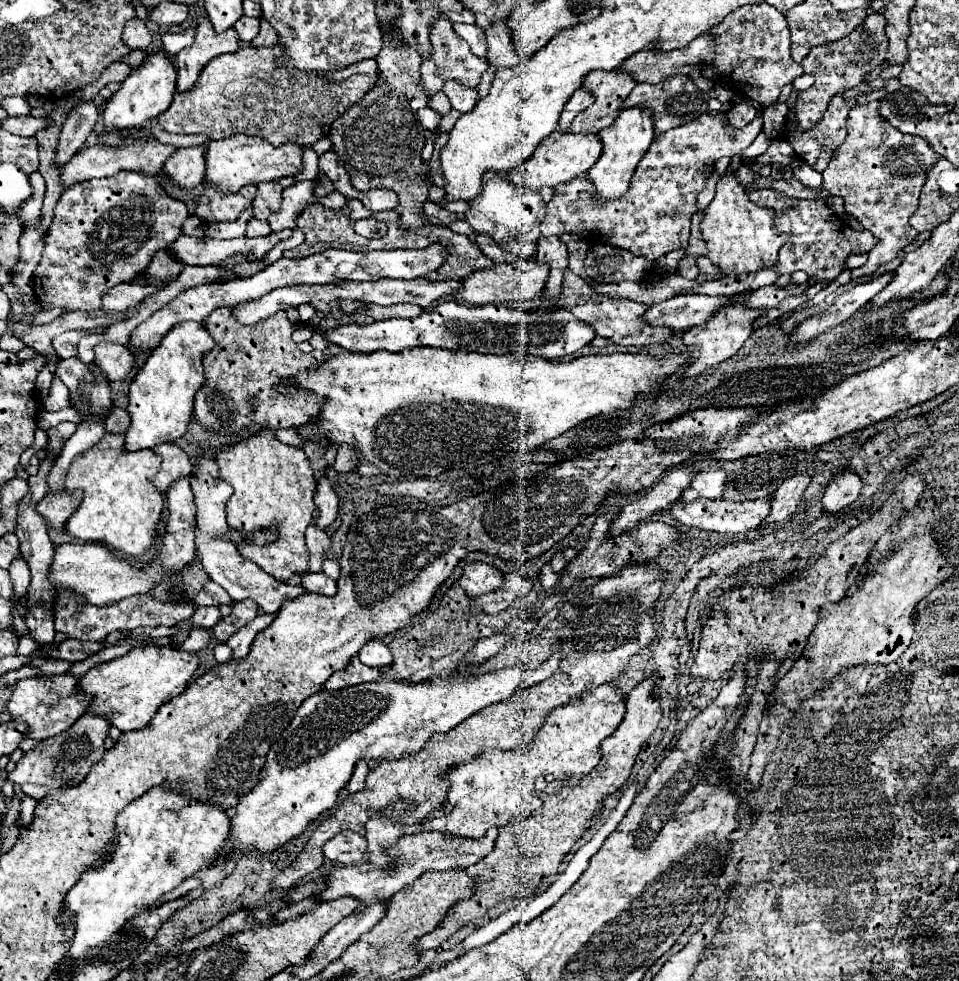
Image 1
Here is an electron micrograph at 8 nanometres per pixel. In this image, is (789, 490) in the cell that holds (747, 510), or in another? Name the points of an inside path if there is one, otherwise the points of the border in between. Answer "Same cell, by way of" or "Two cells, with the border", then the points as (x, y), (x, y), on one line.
Two cells, with the border (759, 529), (761, 522), (768, 516), (771, 498)

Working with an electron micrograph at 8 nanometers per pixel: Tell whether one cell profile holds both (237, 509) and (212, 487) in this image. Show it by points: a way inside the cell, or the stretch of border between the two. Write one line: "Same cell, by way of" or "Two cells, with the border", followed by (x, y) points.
Two cells, with the border (215, 458), (219, 467), (219, 478), (228, 483), (228, 485), (231, 485), (233, 489), (232, 496), (228, 499), (226, 505), (229, 530)

